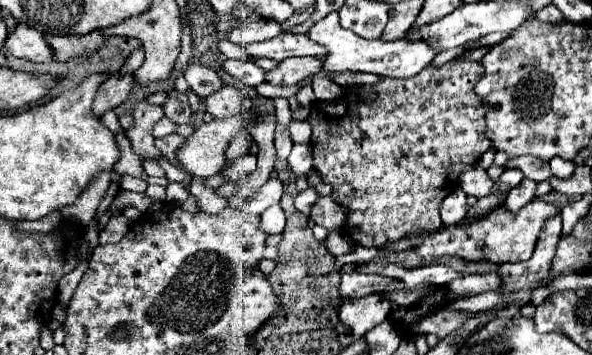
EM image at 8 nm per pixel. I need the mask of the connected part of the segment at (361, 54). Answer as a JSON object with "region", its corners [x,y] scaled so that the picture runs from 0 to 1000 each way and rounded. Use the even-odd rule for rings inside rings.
{"region":[[[542,54],[522,82],[522,110],[546,127],[552,138],[552,161],[546,172],[546,194],[552,200],[613,200],[613,206],[633,206],[644,217],[671,217],[688,223],[704,211],[715,189],[728,177],[728,166],[738,155],[731,138],[718,127],[718,115],[660,115],[650,121],[644,110],[613,110],[593,93],[590,82],[579,82],[569,54]]]}

